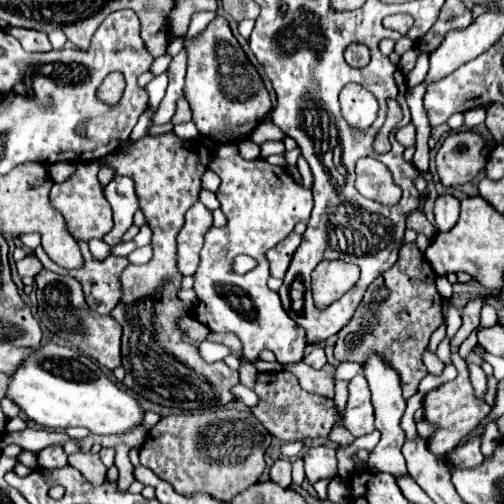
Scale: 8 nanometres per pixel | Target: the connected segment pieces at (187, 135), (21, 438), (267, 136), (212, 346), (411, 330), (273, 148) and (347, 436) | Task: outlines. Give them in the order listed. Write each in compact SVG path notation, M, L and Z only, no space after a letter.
M192 121L174 125L173 132L182 140L192 140L199 137L199 132Z
M26 428L22 432L8 434L8 444L18 444L24 450L32 450L32 452L40 452L46 446L64 444L64 442L68 442L68 436L64 432L54 432L54 430Z
M262 122L254 130L256 144L262 144L266 140L282 140L282 138L284 138L284 132L280 132L280 128L276 128L276 124L272 124L272 122Z
M208 340L200 342L200 346L198 346L198 348L200 348L200 354L204 356L204 360L208 360L208 362L224 360L226 356L230 356L230 354L232 354L228 346L218 344L218 342L208 342Z
M402 244L398 262L370 284L356 316L338 332L334 348L336 360L364 364L368 352L380 352L380 356L388 358L400 372L404 398L416 394L420 380L428 374L422 362L422 352L428 346L430 334L442 324L442 296L438 294L434 280L436 274L424 254L418 252L416 244Z
M268 141L260 146L260 156L265 159L273 154L281 154L285 151L282 141Z
M338 423L330 433L329 439L338 446L346 446L351 444L355 440L355 437L342 425L342 423Z

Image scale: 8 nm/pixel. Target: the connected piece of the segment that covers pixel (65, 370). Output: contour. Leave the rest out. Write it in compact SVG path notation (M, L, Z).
M58 344L38 348L36 356L30 356L28 364L10 378L6 396L14 400L30 420L44 428L64 430L68 426L82 426L92 434L124 434L144 420L144 410L138 400L116 386L92 358L80 350Z

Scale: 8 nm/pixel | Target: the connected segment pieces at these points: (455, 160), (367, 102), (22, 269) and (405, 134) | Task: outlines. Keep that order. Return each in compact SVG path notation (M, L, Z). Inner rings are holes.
M476 130L452 132L436 154L436 166L440 182L448 188L468 184L486 166L486 158L480 156L486 140Z
M348 84L340 92L340 112L352 130L364 132L378 116L378 102L360 84Z
M26 256L20 262L16 262L16 268L18 268L20 278L26 278L26 276L34 278L42 270L42 264L40 264L40 260L36 256Z
M402 126L398 132L396 132L396 140L408 148L408 146L416 146L416 130L414 126Z

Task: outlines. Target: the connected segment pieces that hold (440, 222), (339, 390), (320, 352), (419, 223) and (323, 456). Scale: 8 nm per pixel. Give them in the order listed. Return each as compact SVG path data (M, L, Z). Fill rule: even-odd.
M440 196L436 200L434 214L436 214L436 226L438 226L438 230L440 232L448 232L458 222L460 202L454 196Z
M338 380L336 382L336 396L334 396L334 402L338 406L338 413L344 412L346 400L348 400L348 380Z
M314 346L314 350L310 354L304 356L304 362L316 370L320 370L324 364L326 364L326 354L324 354L324 348L322 346Z
M420 210L412 212L412 216L408 216L406 224L408 224L408 228L412 228L412 230L424 234L424 236L428 236L428 240L436 238L436 234L438 234L438 230L436 230L428 220L426 220L426 216L424 216Z
M326 446L310 448L306 450L306 480L310 484L322 480L322 478L336 478L338 468L336 468L336 454L328 452Z

